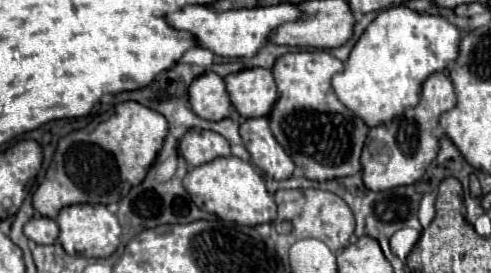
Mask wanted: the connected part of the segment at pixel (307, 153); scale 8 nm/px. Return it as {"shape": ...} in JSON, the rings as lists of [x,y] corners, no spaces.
{"shape":[[[324,50],[288,52],[272,66],[278,102],[268,116],[270,130],[308,180],[324,182],[360,172],[360,152],[368,126],[336,98],[330,86],[330,78],[342,68],[344,64]]]}

